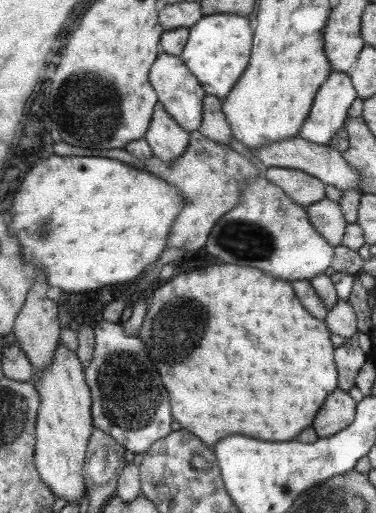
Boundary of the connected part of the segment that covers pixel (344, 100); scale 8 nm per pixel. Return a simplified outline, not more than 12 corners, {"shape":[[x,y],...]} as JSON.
{"shape":[[335,71],[317,90],[298,136],[328,144],[356,100],[352,76]]}

